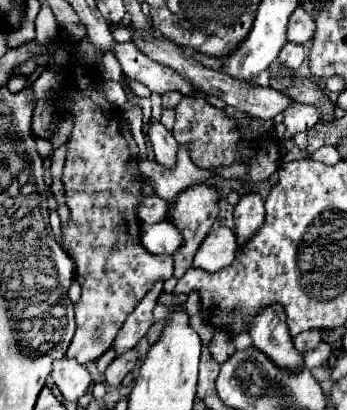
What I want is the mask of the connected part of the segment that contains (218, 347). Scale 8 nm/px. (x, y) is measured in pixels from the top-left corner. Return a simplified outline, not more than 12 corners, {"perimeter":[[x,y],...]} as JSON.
{"perimeter":[[214,334],[208,344],[210,354],[220,364],[234,354],[228,334]]}

